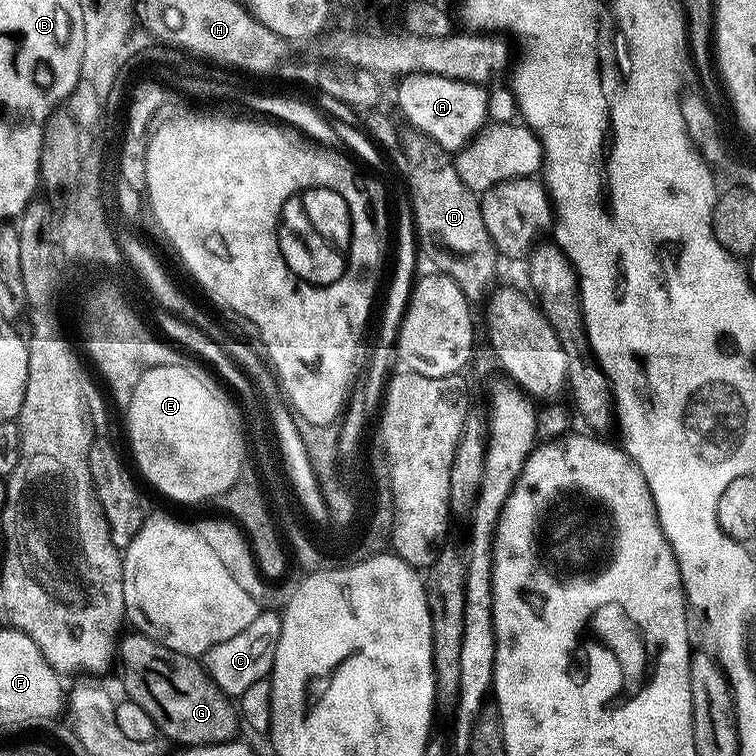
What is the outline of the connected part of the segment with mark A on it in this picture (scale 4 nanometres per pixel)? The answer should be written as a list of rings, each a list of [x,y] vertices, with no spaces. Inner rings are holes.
[[[418,73],[403,77],[395,85],[394,92],[400,103],[400,112],[412,123],[411,127],[448,154],[467,147],[489,119],[488,92],[481,85],[470,81]]]

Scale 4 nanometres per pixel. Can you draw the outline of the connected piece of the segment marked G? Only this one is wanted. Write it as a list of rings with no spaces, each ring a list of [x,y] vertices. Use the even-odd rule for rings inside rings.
[[[143,631],[130,632],[125,637],[123,635],[116,644],[123,695],[136,702],[154,719],[157,731],[165,739],[170,738],[179,745],[199,746],[224,743],[231,739],[238,725],[237,709],[213,682],[203,663],[193,656],[178,654],[162,646]]]

